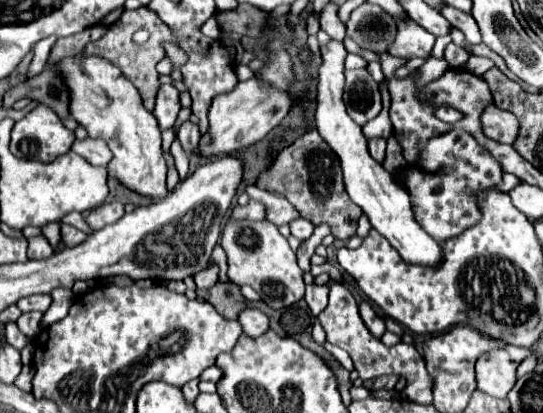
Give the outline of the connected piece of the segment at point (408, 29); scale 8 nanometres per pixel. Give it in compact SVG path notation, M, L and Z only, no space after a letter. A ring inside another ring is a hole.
M396 17L396 39L390 53L404 59L428 59L434 47L434 35L414 23L410 17Z

